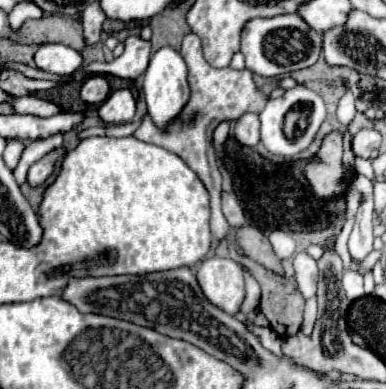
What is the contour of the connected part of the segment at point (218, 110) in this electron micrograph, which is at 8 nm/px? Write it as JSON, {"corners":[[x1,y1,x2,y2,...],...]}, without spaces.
{"corners":[[189,33,183,39,181,57,185,59,187,69,189,69,191,97,189,97,187,105,165,129,157,127,153,123,153,119,149,117,149,113,145,113,141,125,137,127,137,131,133,135,145,143,155,143,155,145,161,145,161,147,177,153,199,175,199,179,205,183,205,187,211,195,211,233,215,239,223,239,229,233,229,223,225,221,225,217,221,213,221,171,219,171,219,163,213,157,213,145,211,145,213,137,211,135,221,121,235,121,243,113,249,113,249,111,261,113,261,109,267,105,269,97,257,89,257,85,253,83,253,73,249,69,235,71,231,67,223,67,223,69,211,67,203,57,201,39,195,33]]}

